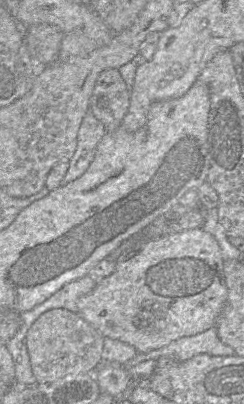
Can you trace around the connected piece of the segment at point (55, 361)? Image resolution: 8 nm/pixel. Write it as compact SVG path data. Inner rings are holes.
M51 309L41 314L28 329L26 348L37 384L96 370L102 363L105 337L77 312Z

